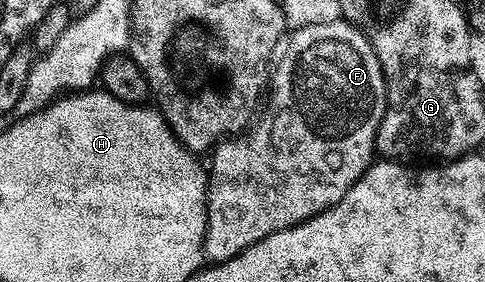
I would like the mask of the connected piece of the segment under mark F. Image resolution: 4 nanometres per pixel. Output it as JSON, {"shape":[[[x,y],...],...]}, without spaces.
{"shape":[[[340,18],[333,22],[324,22],[320,25],[309,25],[304,28],[294,29],[278,57],[277,63],[273,68],[273,75],[269,80],[269,98],[266,101],[267,117],[254,125],[255,132],[248,131],[246,134],[240,134],[234,139],[227,138],[214,149],[215,157],[209,164],[209,179],[207,181],[207,230],[205,232],[205,242],[203,243],[203,255],[208,261],[224,264],[226,260],[232,260],[235,256],[240,256],[244,250],[269,238],[269,234],[277,234],[286,228],[292,228],[298,224],[305,223],[306,220],[312,220],[313,217],[332,208],[335,204],[345,198],[345,194],[367,173],[368,168],[373,163],[371,155],[375,152],[375,139],[379,136],[379,127],[383,124],[383,116],[388,115],[387,111],[387,79],[383,77],[383,67],[375,53],[375,47],[372,46],[370,39],[366,35],[359,33],[354,28],[354,23]]]}

